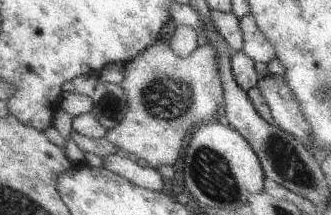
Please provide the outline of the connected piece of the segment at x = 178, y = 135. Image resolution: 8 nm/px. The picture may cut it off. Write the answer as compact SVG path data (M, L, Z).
M159 38L150 48L139 53L134 60L125 63L124 69L126 69L126 73L124 73L121 86L126 93L129 110L115 128L108 130L105 138L118 149L123 149L126 153L134 153L137 160L145 165L153 168L160 167L160 165L174 167L174 163L178 163L176 159L180 157L180 151L182 151L184 135L198 121L212 119L224 97L223 83L220 83L220 77L218 77L218 71L221 71L219 49L208 40L196 48L190 57L180 57L180 54L172 49L169 38Z

